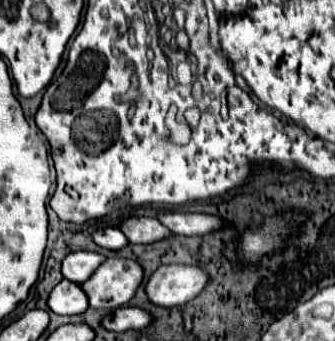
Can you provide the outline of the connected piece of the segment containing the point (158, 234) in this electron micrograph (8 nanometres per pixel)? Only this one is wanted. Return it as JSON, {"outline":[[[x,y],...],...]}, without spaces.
{"outline":[[[128,218],[120,224],[120,230],[132,244],[154,244],[172,236],[172,232],[160,224],[158,218]]]}

